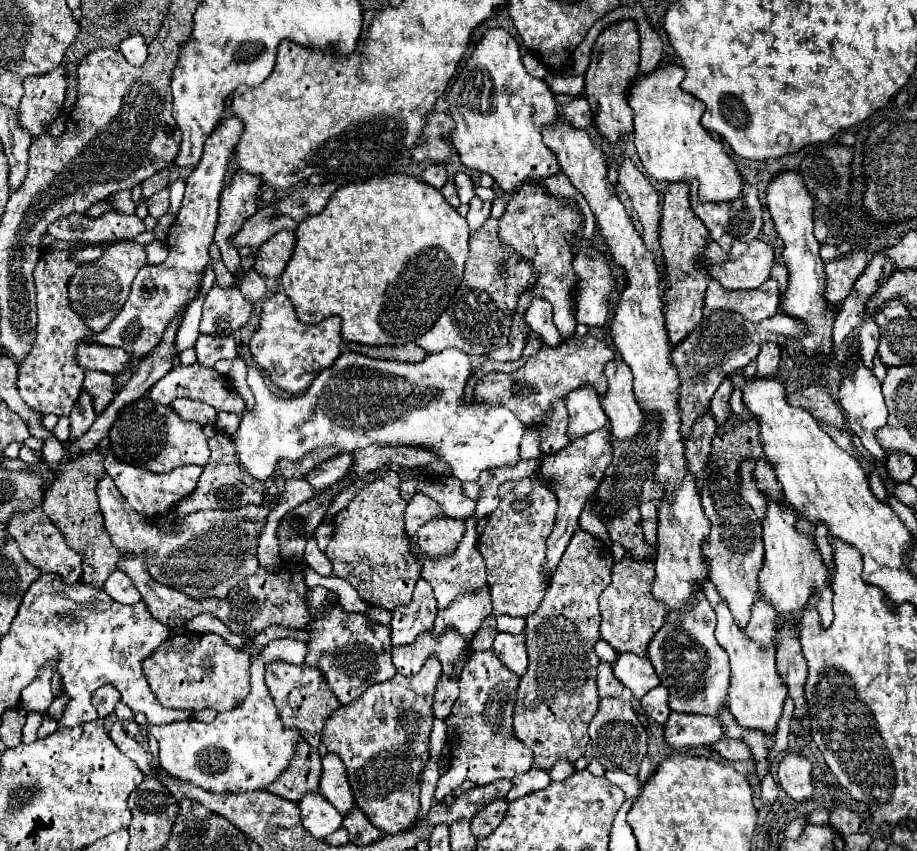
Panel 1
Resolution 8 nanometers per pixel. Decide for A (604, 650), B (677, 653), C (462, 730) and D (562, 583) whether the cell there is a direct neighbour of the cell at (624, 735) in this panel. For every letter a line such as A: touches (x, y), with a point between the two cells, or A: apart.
A: apart
B: apart
C: apart
D: touches (589, 724)

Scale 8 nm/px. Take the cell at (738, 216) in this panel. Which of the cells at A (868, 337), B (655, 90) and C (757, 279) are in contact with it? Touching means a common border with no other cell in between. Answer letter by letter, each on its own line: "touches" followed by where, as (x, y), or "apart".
A: apart
B: touches (718, 201)
C: touches (721, 246)

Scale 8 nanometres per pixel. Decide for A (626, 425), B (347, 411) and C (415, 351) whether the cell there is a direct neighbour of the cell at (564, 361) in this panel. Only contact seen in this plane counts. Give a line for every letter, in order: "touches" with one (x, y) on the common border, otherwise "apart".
A: touches (605, 375)
B: touches (502, 406)
C: apart

